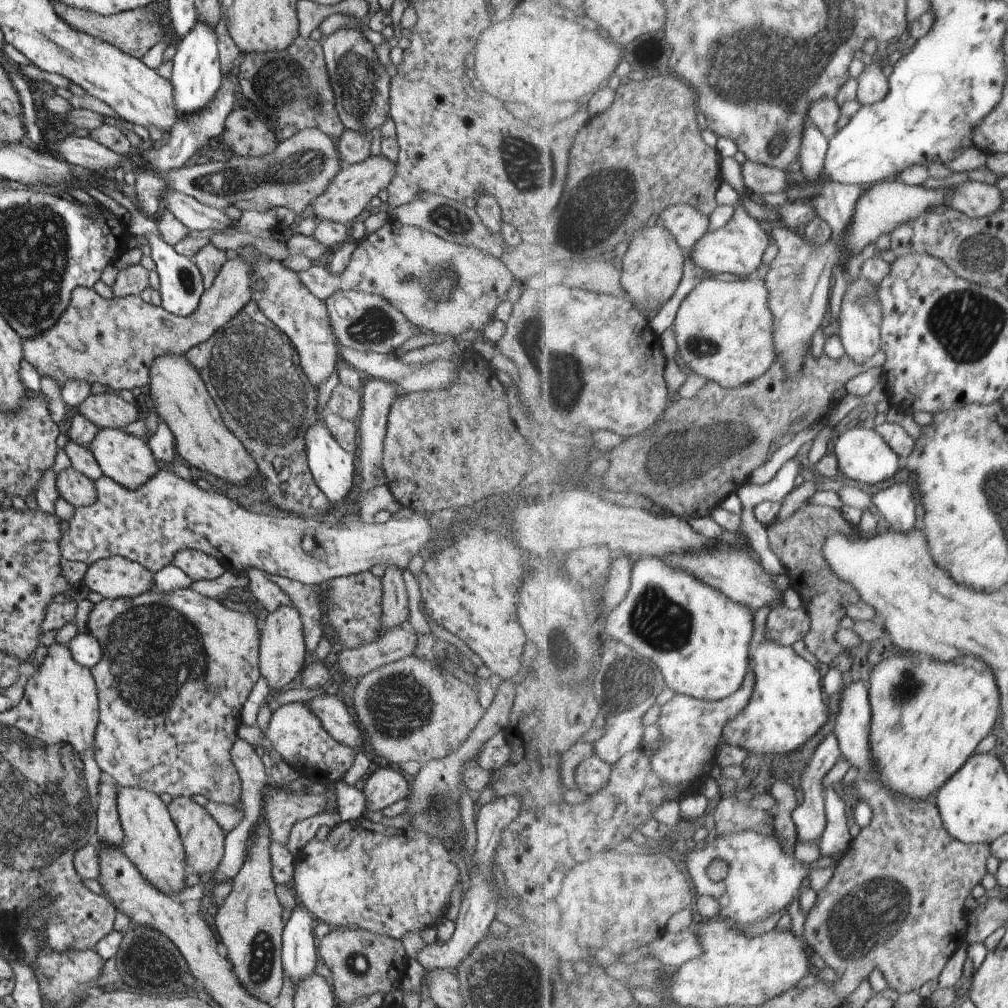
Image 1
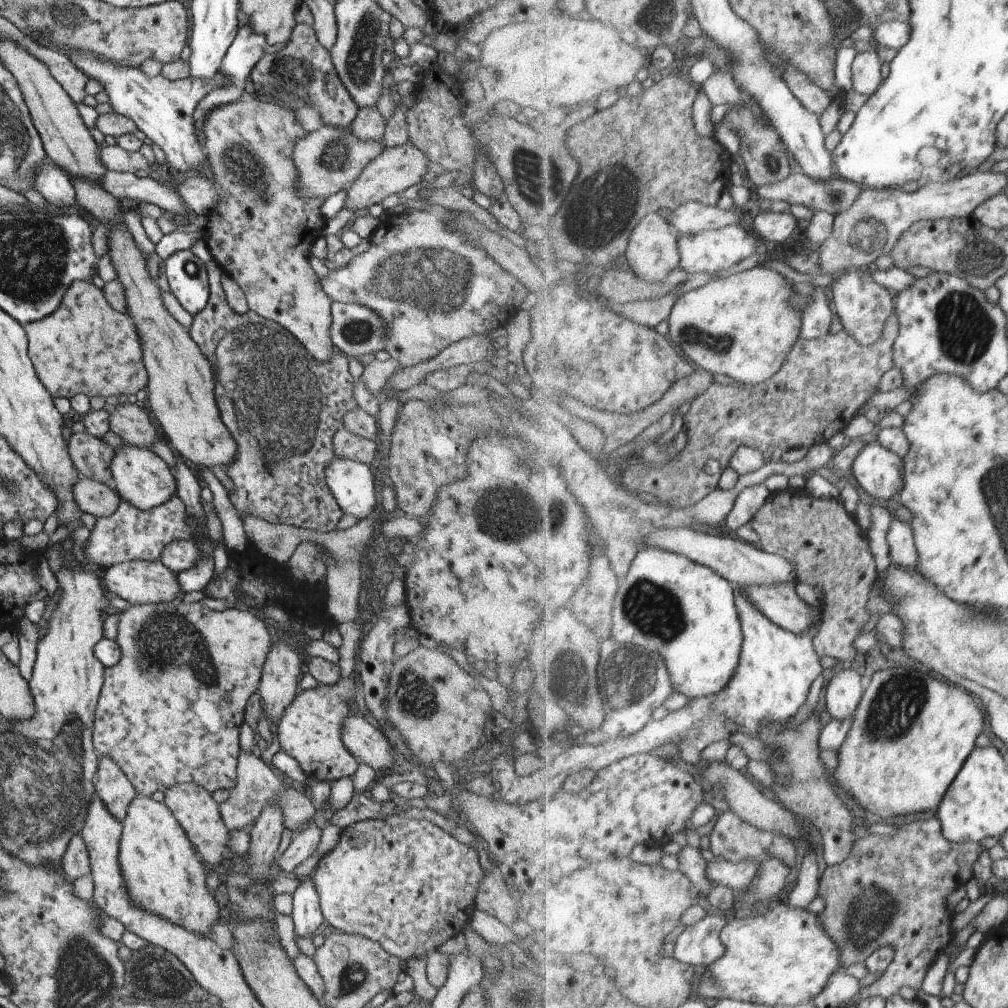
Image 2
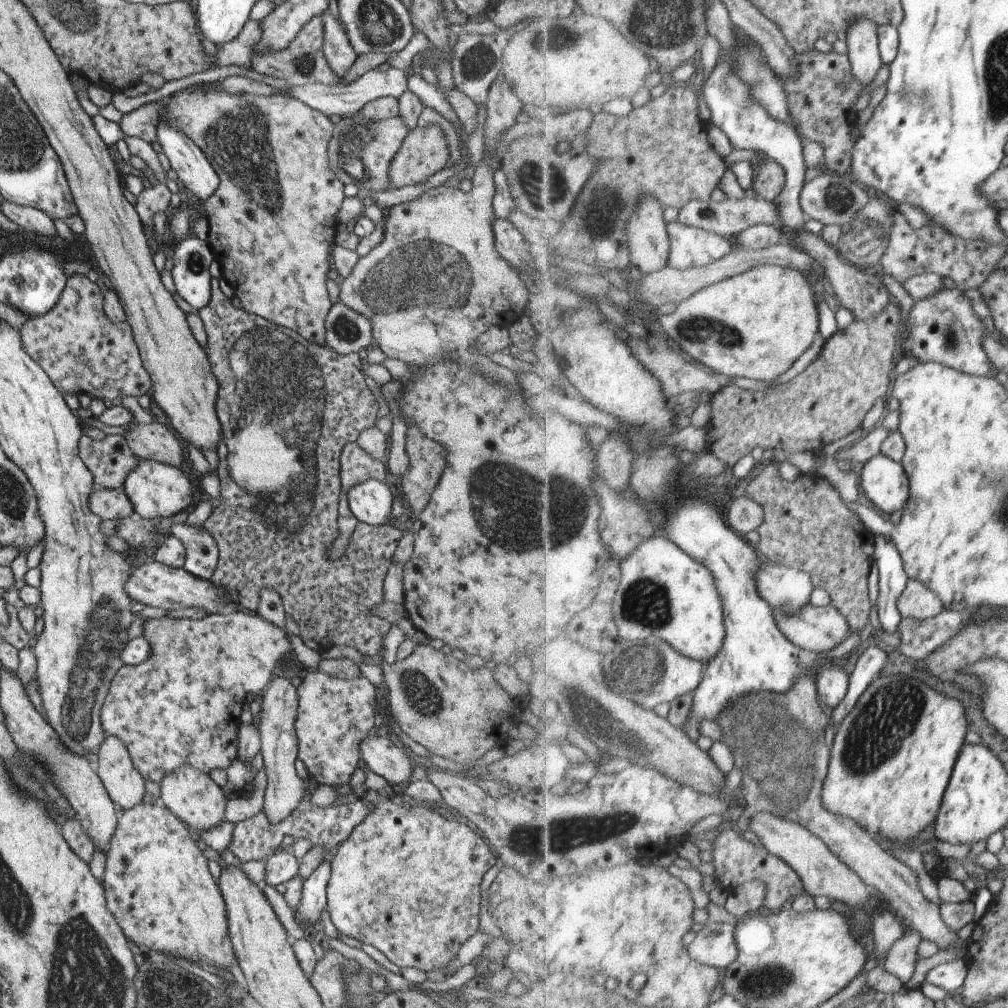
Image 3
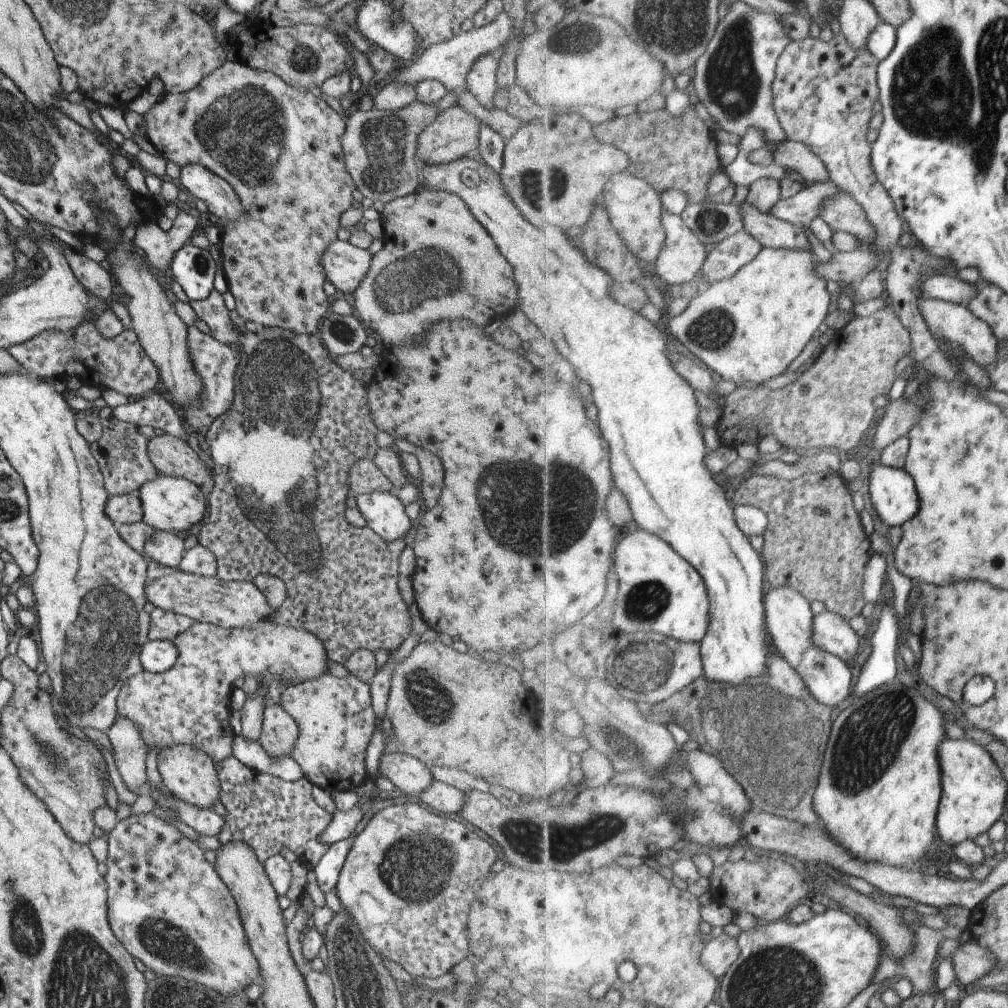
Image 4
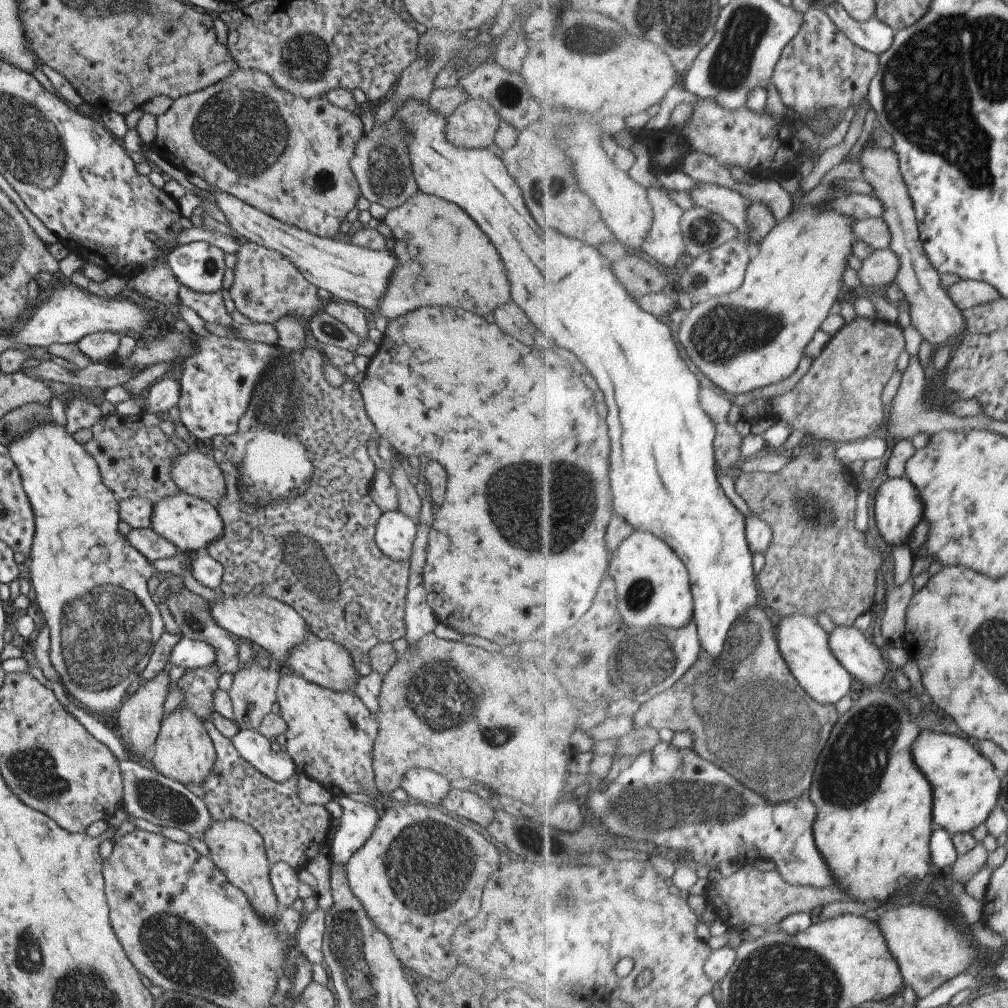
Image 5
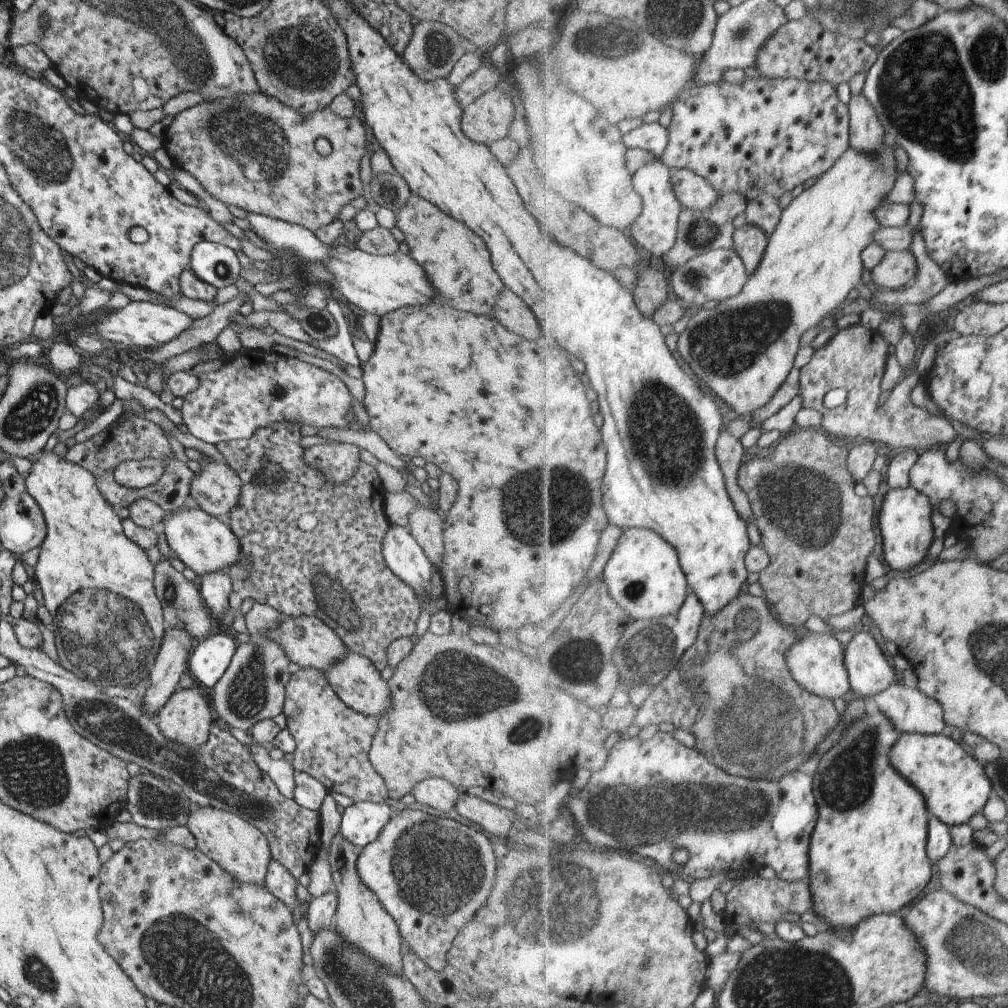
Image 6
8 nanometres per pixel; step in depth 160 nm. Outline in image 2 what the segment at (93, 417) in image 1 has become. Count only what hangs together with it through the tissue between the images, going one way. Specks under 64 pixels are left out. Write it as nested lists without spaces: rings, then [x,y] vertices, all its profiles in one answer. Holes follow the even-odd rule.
[[[123,401],[115,408],[109,408],[109,412],[109,429],[121,438],[122,443],[150,450],[153,442],[163,440],[158,426],[141,406]]]

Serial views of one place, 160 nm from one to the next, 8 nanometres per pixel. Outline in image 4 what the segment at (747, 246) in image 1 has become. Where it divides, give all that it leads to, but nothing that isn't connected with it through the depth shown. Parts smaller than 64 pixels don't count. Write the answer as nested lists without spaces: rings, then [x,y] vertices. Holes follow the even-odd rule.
[[[664,211],[663,221],[666,239],[654,262],[655,274],[669,285],[689,286],[708,259],[710,248],[685,224],[682,215]]]

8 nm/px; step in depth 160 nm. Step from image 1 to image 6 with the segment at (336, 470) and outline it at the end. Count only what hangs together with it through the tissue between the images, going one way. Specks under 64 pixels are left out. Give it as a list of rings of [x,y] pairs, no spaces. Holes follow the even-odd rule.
[[[389,524],[381,548],[382,557],[391,572],[402,580],[416,597],[427,595],[432,566],[407,527]]]

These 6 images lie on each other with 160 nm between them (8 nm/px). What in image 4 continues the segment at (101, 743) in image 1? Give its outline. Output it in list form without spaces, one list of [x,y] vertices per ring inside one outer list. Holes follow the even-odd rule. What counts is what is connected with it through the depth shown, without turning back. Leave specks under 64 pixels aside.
[[[194,622],[185,632],[179,633],[171,642],[176,646],[178,650],[178,657],[176,658],[175,664],[165,671],[164,673],[150,673],[145,670],[137,673],[136,675],[131,675],[125,682],[120,686],[118,690],[118,695],[116,696],[116,711],[117,717],[127,717],[131,722],[134,722],[140,733],[142,734],[142,739],[145,741],[146,747],[149,750],[150,746],[156,746],[160,753],[162,748],[174,745],[174,744],[186,744],[193,745],[198,749],[209,755],[209,758],[213,763],[223,760],[225,757],[231,755],[230,744],[232,741],[233,732],[228,724],[228,716],[230,711],[230,693],[233,688],[233,680],[239,678],[239,676],[252,675],[254,678],[261,678],[263,672],[270,672],[279,676],[281,681],[292,680],[293,682],[297,680],[297,683],[302,683],[303,681],[308,681],[309,679],[317,679],[321,675],[327,674],[327,660],[326,650],[324,649],[324,644],[319,640],[314,634],[304,631],[300,628],[288,627],[285,625],[274,625],[273,623],[261,623],[255,627],[242,628],[242,629],[224,629],[222,626],[210,625],[207,623],[197,623]]]

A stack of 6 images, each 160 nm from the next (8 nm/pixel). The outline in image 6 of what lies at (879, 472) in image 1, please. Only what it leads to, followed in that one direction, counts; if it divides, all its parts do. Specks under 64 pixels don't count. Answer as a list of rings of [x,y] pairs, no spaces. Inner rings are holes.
[[[913,485],[904,489],[891,489],[885,494],[879,512],[880,534],[883,538],[883,553],[891,569],[911,570],[921,564],[933,542],[933,522],[931,522],[932,501],[925,493],[919,492]]]

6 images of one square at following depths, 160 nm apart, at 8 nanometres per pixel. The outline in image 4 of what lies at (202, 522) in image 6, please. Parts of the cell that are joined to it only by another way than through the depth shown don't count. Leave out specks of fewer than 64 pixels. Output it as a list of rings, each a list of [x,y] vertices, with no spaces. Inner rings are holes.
[[[158,475],[137,490],[138,499],[142,508],[143,524],[157,529],[158,531],[189,532],[197,524],[206,510],[206,500],[203,497],[203,488],[199,488],[188,480]]]

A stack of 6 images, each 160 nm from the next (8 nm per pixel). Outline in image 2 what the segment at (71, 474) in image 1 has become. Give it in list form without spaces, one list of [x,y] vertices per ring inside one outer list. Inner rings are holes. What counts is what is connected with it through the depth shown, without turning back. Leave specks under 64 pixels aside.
[[[79,477],[72,486],[72,497],[83,513],[108,517],[118,507],[120,497],[112,485]]]

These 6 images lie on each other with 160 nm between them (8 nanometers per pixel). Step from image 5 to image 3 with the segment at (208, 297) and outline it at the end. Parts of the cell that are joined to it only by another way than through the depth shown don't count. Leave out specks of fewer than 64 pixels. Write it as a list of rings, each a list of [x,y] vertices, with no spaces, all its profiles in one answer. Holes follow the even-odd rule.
[[[210,277],[209,302],[197,311],[206,334],[206,345],[203,348],[210,364],[210,371],[217,381],[218,387],[214,405],[216,417],[220,424],[220,439],[215,446],[216,455],[218,456],[215,469],[219,481],[219,498],[213,501],[212,511],[202,523],[202,529],[209,533],[209,536],[215,541],[218,552],[216,567],[210,580],[214,585],[219,588],[223,587],[230,592],[230,602],[235,602],[235,604],[251,610],[256,610],[258,606],[258,592],[261,587],[275,589],[281,597],[284,608],[284,630],[299,636],[301,642],[311,650],[321,653],[331,648],[331,646],[352,646],[363,656],[379,654],[382,651],[381,641],[385,638],[387,630],[391,628],[391,623],[386,618],[374,615],[372,609],[384,602],[382,599],[383,581],[391,564],[393,550],[395,550],[397,542],[404,534],[405,528],[399,524],[371,527],[365,523],[360,523],[349,535],[348,543],[345,544],[341,556],[330,559],[326,555],[333,541],[338,537],[336,520],[338,519],[338,498],[340,495],[338,464],[340,452],[345,444],[356,442],[356,438],[360,433],[374,426],[373,422],[375,422],[375,414],[377,414],[378,402],[374,394],[365,385],[361,360],[357,352],[355,354],[345,354],[345,356],[337,354],[325,344],[320,345],[308,341],[295,331],[251,315],[244,310],[235,309],[230,300],[221,293],[217,281],[217,278]]]

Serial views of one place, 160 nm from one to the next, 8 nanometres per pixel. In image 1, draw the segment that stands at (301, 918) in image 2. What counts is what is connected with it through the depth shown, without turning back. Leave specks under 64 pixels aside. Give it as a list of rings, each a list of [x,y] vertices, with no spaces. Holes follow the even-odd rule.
[[[295,905],[290,910],[290,916],[286,924],[282,928],[280,936],[281,950],[280,959],[282,964],[282,970],[289,975],[289,978],[294,983],[296,989],[296,982],[305,975],[314,973],[315,960],[318,958],[316,954],[317,940],[315,939],[311,929],[311,916],[307,909],[303,905]]]

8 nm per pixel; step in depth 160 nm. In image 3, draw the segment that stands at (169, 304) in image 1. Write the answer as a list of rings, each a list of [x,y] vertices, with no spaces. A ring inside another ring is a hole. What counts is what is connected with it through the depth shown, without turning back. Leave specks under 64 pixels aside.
[[[195,236],[181,240],[172,255],[171,278],[178,294],[199,310],[210,299],[209,262],[214,259],[207,240]]]

